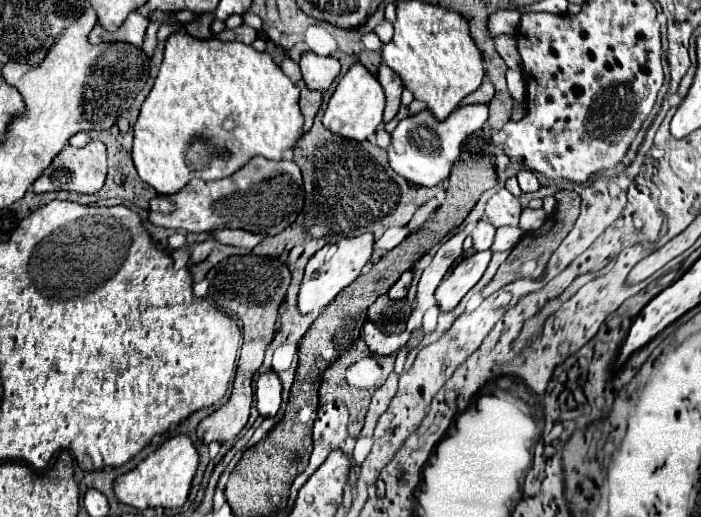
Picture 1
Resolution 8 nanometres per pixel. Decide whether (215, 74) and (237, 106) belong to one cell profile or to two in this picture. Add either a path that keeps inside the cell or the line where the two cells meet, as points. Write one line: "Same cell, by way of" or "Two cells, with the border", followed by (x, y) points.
Same cell, by way of (237, 104)

